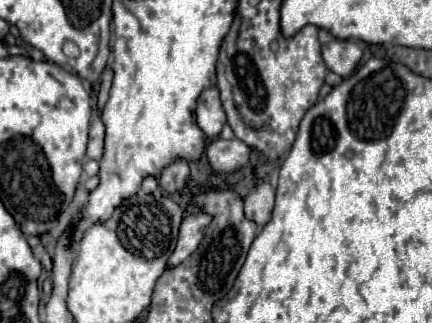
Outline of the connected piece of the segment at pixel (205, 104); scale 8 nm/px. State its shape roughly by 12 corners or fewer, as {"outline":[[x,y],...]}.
{"outline":[[219,89],[197,99],[197,125],[217,139],[225,125]]}

